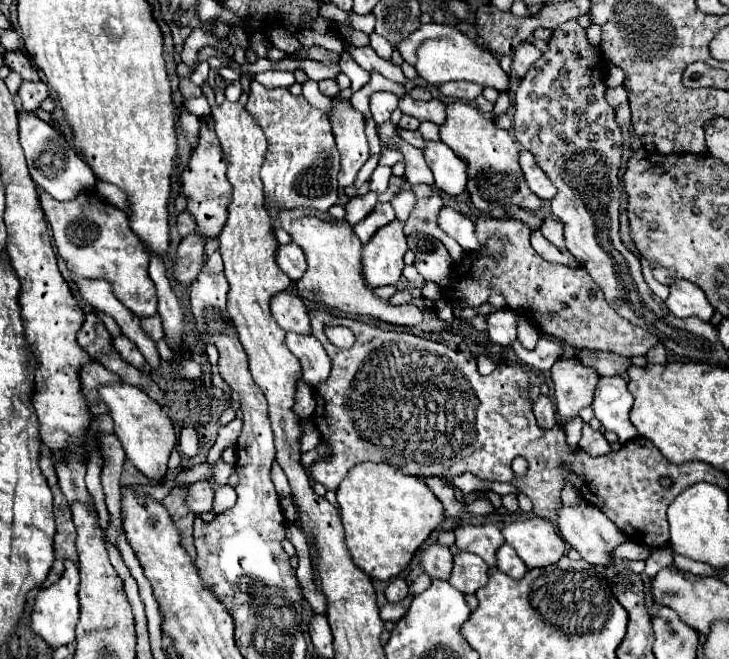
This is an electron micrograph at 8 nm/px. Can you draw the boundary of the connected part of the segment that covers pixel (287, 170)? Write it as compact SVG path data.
M251 82L251 94L245 104L267 136L267 154L261 168L265 200L271 218L279 208L315 208L327 212L337 204L339 152L331 134L331 122L325 112L311 106L303 96L291 96L287 88L267 90L259 82Z

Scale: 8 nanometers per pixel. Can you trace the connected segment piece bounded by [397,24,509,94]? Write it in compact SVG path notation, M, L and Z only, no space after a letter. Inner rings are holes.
M423 24L417 32L405 38L397 50L401 52L403 60L417 68L419 76L427 84L443 84L451 80L469 80L477 82L483 88L495 88L499 94L509 92L509 76L501 70L497 58L489 52L479 48L473 40L463 36L453 26L443 24Z

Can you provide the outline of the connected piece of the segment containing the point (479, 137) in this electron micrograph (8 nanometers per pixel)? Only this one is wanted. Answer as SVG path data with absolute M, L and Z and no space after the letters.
M451 102L447 104L447 120L439 128L441 140L461 158L467 162L467 190L471 202L477 210L489 214L493 208L505 206L519 206L525 210L537 210L541 200L529 190L523 172L519 168L519 152L521 146L509 136L507 130L497 128L497 124L485 118L479 108L473 108L465 102Z

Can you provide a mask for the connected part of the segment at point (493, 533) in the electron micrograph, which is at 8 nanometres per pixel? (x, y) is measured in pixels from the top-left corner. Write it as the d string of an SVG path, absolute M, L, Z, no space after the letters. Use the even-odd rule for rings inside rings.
M479 524L479 526L459 526L455 528L455 538L457 538L457 548L465 552L473 552L481 556L487 566L495 566L497 558L495 552L505 544L505 538L501 530L495 524Z

